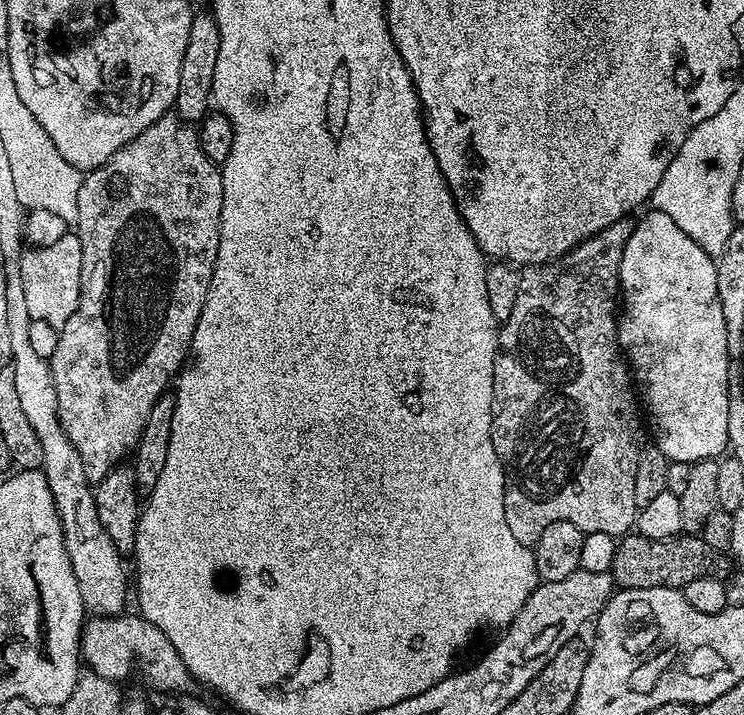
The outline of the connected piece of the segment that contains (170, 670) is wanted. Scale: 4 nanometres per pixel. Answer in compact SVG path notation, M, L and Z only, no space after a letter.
M121 614L118 616L92 616L84 625L83 632L80 633L80 654L83 663L87 665L91 672L98 674L107 680L123 681L123 676L127 674L128 668L137 668L140 676L148 684L153 684L160 692L182 692L187 693L188 687L193 687L192 676L186 670L178 650L174 650L174 644L154 622L150 622L145 616L139 614Z

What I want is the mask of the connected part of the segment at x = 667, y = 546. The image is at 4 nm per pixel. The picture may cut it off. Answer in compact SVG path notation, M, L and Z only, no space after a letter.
M629 534L616 545L612 563L612 579L620 588L678 588L703 576L713 575L714 553L706 546L703 535L681 534L665 540L651 540L639 534Z

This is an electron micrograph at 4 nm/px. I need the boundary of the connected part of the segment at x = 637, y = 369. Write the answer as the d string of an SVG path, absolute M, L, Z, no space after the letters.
M655 210L643 213L644 217L633 223L632 233L626 242L626 250L622 252L620 263L620 290L622 293L622 311L618 316L616 333L620 339L620 351L624 353L630 371L638 385L639 395L642 397L643 407L646 409L646 420L650 425L650 436L654 439L655 447L670 462L683 464L696 464L700 460L714 460L725 455L728 443L728 343L726 342L726 318L722 314L722 302L718 298L718 274L716 273L717 261L690 234L678 230L674 221L666 214Z

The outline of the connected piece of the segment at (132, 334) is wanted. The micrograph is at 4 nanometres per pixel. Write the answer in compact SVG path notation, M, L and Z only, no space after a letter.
M169 114L162 118L158 118L158 122L154 122L154 126L146 126L146 130L142 130L142 134L138 134L138 138L126 142L126 146L122 146L117 150L117 152L115 152L105 164L91 169L91 171L84 176L82 186L78 190L78 218L74 222L75 231L78 233L80 241L82 242L82 282L80 283L80 297L78 298L78 306L74 310L74 314L70 314L68 321L58 329L60 334L60 337L58 338L58 346L54 349L54 354L52 355L50 363L52 366L52 377L54 378L54 394L58 394L58 418L62 422L62 430L66 430L66 438L70 438L74 450L78 450L78 454L82 458L82 466L84 467L86 478L89 482L97 482L102 478L106 478L106 474L110 469L115 468L116 465L121 462L127 461L129 457L133 455L138 438L146 426L146 418L150 418L150 410L154 410L154 402L158 402L158 398L169 391L170 381L177 375L177 373L179 373L180 369L184 367L187 361L188 348L192 345L196 323L200 320L202 306L206 302L208 284L212 281L212 268L216 264L218 242L220 241L221 214L222 178L220 177L220 168L214 162L210 162L210 158L206 158L206 154L202 154L199 131L197 131L191 123L181 120L180 117L175 114Z

